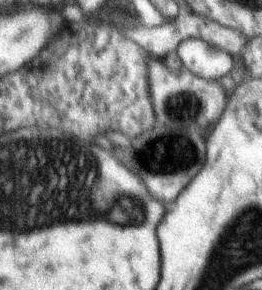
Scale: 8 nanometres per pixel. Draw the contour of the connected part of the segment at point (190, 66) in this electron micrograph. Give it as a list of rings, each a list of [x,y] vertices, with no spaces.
[[[190,38],[181,42],[177,48],[177,55],[183,67],[206,80],[220,80],[239,66],[239,61],[234,56],[200,38]]]

